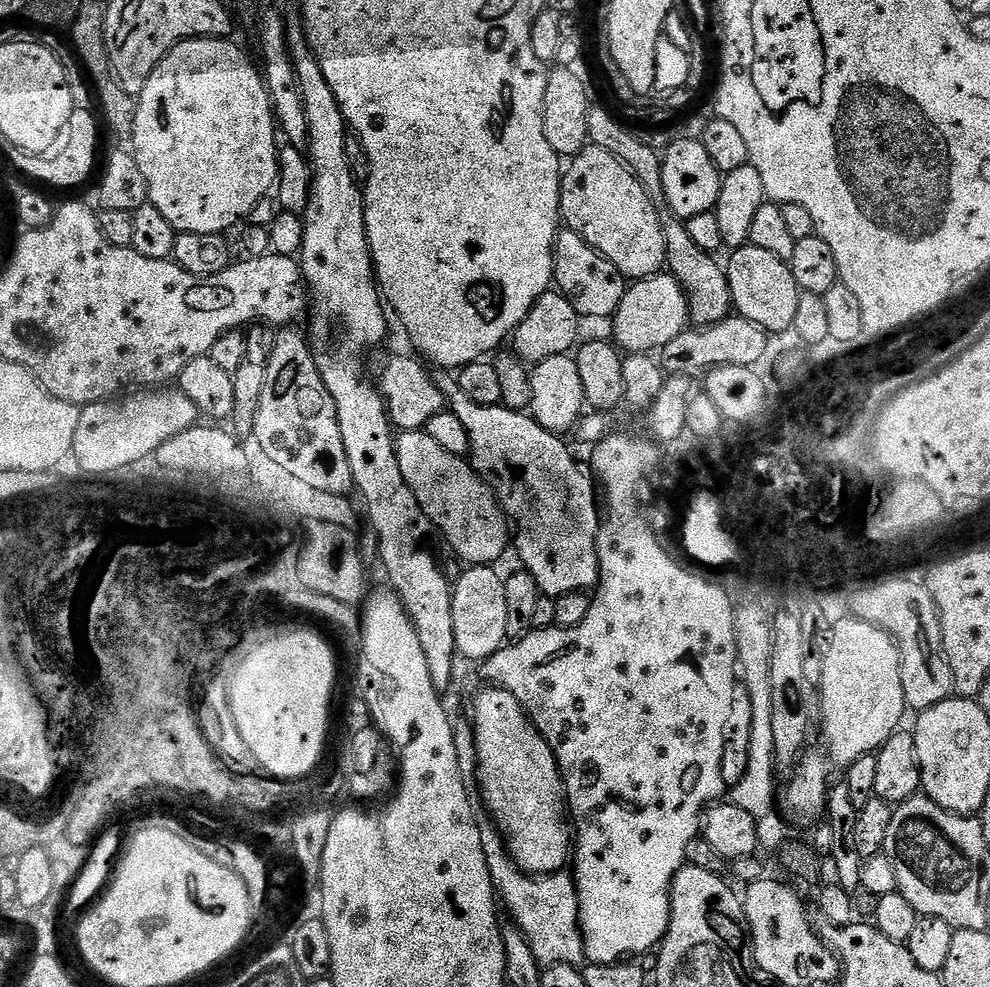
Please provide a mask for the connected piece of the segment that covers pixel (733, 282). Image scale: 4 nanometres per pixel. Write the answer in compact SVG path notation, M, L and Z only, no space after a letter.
M751 246L735 249L726 260L728 285L732 291L732 303L740 316L756 323L768 334L787 332L798 311L801 288L785 261L779 260L770 250L758 250Z

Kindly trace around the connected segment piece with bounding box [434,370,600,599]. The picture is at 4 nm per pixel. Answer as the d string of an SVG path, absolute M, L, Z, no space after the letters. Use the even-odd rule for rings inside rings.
M440 370L434 376L436 384L442 390L445 401L450 405L450 410L459 420L462 421L462 426L466 426L466 434L470 434L470 463L475 473L482 478L491 489L496 491L496 498L499 507L502 509L504 516L509 520L512 532L512 544L523 564L523 569L528 571L534 578L535 584L538 586L541 595L556 599L564 594L574 592L591 591L600 579L600 562L597 556L597 530L600 529L600 506L596 504L596 487L593 477L576 462L569 448L561 441L563 440L557 433L546 431L540 423L531 417L529 413L508 409L501 405L494 406L478 406L478 402L473 402L471 398L466 398L466 394L460 392L460 381L455 375L449 374L447 371Z

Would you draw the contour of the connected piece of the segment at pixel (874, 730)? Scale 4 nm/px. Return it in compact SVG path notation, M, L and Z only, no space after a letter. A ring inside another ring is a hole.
M837 619L830 654L822 668L821 696L824 744L840 770L848 769L858 758L879 752L901 727L900 719L906 713L900 652L892 637L865 620Z

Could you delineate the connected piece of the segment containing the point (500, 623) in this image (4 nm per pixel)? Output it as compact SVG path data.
M468 566L455 577L452 590L452 613L454 614L454 642L461 657L475 662L487 662L509 639L506 626L506 586L505 577L499 576L492 566Z

